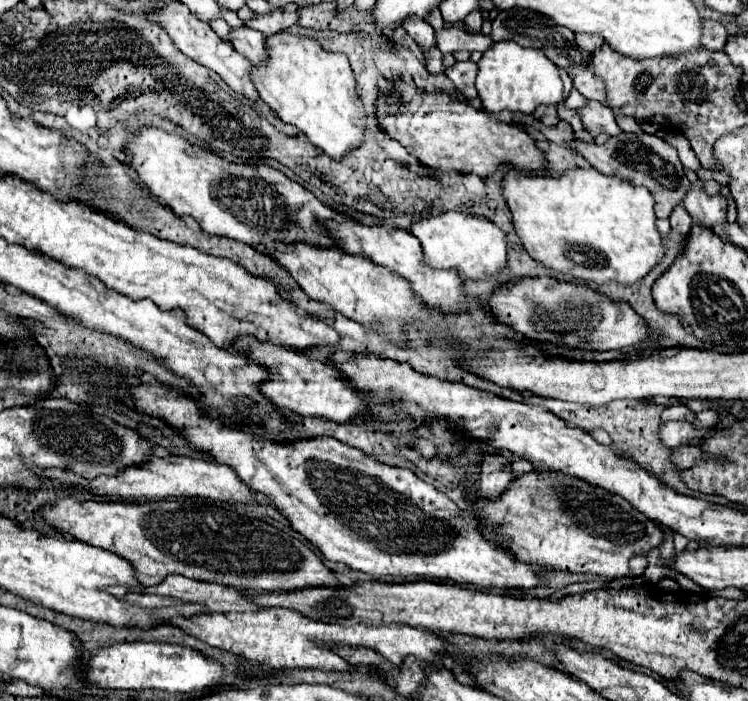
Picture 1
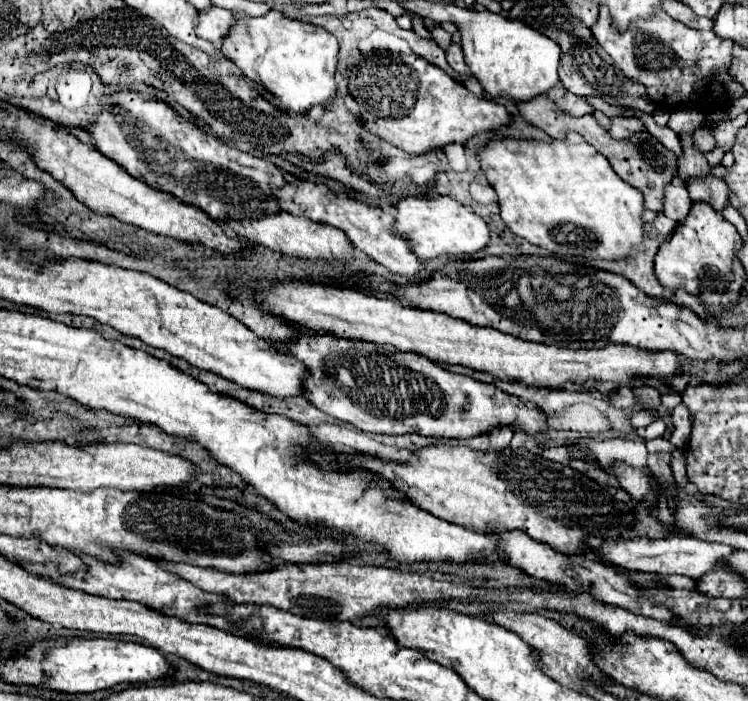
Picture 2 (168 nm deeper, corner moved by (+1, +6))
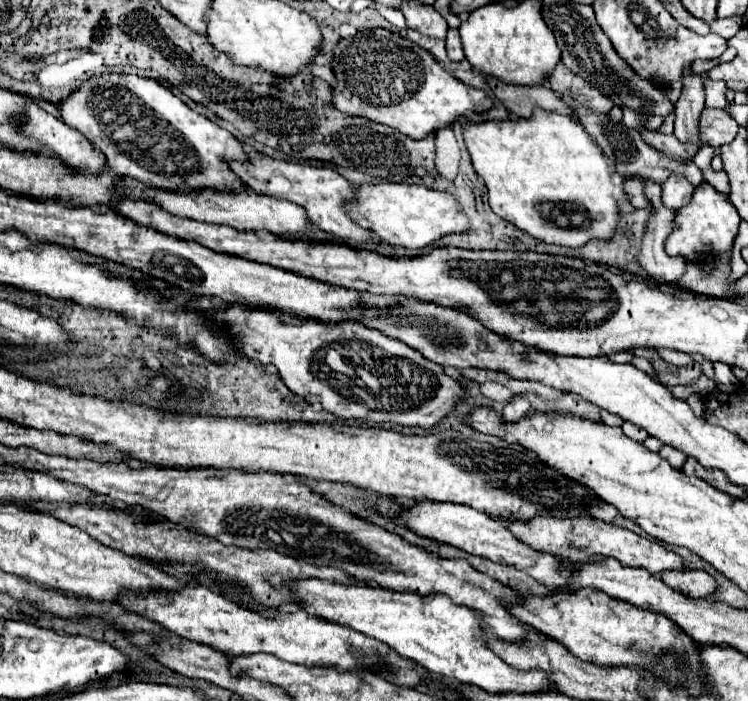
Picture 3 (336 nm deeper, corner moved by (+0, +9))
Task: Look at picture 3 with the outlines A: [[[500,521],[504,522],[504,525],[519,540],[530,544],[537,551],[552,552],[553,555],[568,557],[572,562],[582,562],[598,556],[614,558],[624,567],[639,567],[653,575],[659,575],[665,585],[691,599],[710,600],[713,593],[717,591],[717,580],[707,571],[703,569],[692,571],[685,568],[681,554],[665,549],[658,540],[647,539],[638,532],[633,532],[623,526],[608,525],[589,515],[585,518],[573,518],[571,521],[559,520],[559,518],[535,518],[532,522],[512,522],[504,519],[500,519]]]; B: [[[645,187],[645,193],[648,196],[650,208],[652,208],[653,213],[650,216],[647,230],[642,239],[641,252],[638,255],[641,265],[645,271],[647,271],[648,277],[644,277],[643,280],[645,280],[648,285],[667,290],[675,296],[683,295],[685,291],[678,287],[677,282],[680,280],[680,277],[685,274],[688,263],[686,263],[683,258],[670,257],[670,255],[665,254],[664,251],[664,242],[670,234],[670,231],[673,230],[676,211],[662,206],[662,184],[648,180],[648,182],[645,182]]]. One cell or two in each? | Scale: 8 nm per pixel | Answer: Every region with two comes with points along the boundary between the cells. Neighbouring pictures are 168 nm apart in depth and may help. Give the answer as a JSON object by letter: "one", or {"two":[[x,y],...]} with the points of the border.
{"A":{"two":[[686,568],[682,570],[664,570],[659,575]]},"B":"one"}

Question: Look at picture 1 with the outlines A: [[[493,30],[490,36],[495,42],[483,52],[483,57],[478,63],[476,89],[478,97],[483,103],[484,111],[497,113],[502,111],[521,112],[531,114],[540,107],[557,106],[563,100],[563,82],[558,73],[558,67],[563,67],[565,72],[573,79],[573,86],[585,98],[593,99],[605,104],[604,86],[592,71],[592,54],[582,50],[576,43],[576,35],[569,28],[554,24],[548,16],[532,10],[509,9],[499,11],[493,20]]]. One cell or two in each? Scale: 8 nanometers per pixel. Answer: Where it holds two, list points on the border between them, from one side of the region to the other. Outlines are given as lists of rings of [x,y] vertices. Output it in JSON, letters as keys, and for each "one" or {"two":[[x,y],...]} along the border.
{"A":{"two":[[495,42],[511,40],[523,46],[535,47],[557,67]]}}

